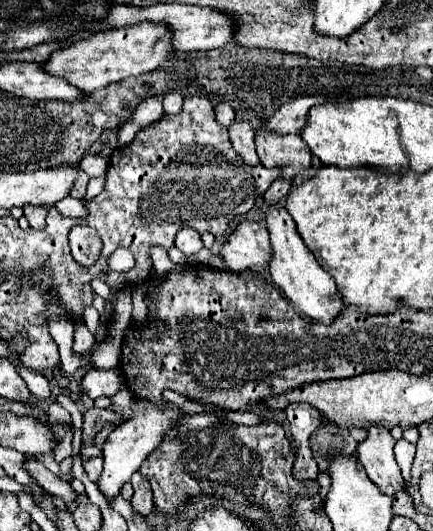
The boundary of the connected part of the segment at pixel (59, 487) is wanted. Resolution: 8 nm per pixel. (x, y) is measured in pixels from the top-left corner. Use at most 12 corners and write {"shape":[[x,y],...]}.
{"shape":[[27,458],[25,468],[45,492],[67,504],[79,494],[71,482],[49,472],[39,460]]}

